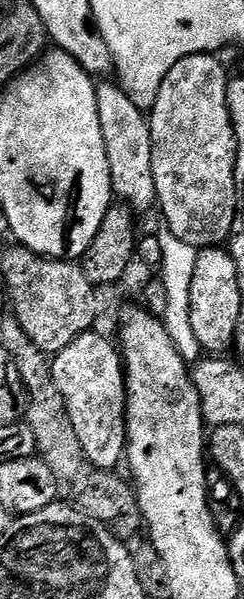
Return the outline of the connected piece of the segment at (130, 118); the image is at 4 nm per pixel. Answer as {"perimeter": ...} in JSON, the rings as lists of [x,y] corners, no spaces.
{"perimeter":[[[101,81],[97,83],[97,104],[99,105],[99,129],[103,129],[103,145],[107,145],[107,161],[111,169],[111,181],[113,182],[113,194],[122,204],[128,205],[134,212],[145,211],[150,206],[156,204],[157,194],[155,193],[155,177],[151,173],[151,133],[149,132],[149,120],[146,112],[140,111],[135,105],[135,101],[131,101],[131,97],[125,92],[125,88],[116,82],[105,83],[109,81]]]}

